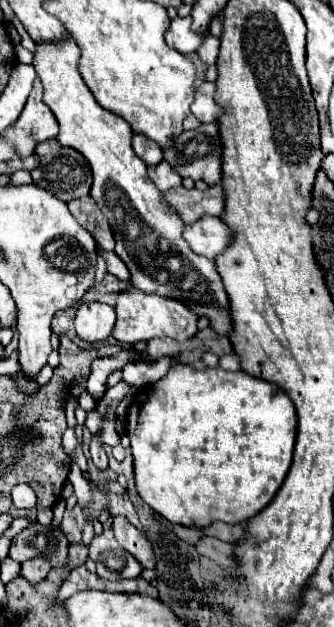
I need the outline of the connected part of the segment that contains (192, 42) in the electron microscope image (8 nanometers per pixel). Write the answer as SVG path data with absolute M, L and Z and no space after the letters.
M177 16L175 20L171 20L171 26L165 32L165 42L171 48L179 50L181 54L191 54L201 46L203 34L197 34L191 30L191 16L187 18Z

